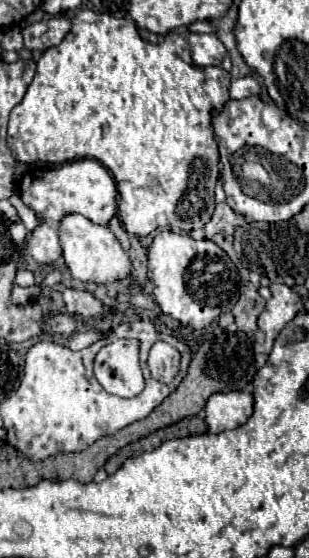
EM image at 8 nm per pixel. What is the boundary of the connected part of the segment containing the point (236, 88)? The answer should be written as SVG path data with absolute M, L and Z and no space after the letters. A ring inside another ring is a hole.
M243 76L243 78L237 78L231 82L231 98L235 100L241 100L241 98L247 98L247 96L253 96L253 94L259 94L263 90L261 82L255 78L255 76Z

